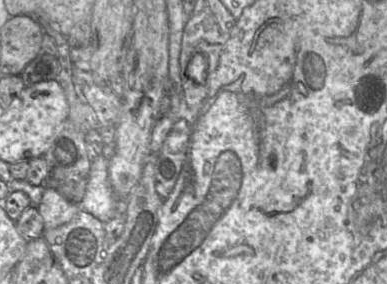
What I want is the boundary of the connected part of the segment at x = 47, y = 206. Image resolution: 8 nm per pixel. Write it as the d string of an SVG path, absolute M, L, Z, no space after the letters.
M46 187L37 209L43 218L45 229L53 229L69 222L80 207Z

